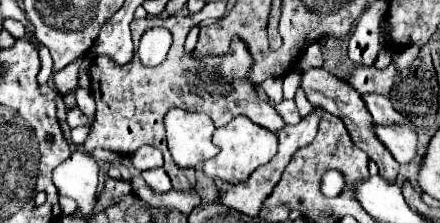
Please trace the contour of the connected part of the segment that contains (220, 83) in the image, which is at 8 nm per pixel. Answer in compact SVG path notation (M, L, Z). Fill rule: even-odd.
M151 16L133 20L133 26L131 26L133 44L139 46L139 38L143 36L143 32L158 26L171 30L173 38L169 54L161 64L155 67L143 66L137 52L133 54L133 62L129 62L129 66L113 66L109 58L93 60L89 68L89 76L91 76L91 96L97 102L97 118L83 146L85 146L85 152L103 148L103 150L127 156L127 154L133 154L133 150L139 150L139 146L151 144L163 152L165 170L173 182L173 188L195 190L195 170L193 172L181 170L179 166L175 166L171 154L167 154L163 118L171 108L205 112L211 116L215 126L225 126L229 120L243 114L271 132L279 132L285 126L285 120L279 116L273 104L267 104L257 98L255 86L251 82L245 82L245 72L251 66L251 54L245 42L241 42L241 38L231 40L231 52L223 58L211 58L211 56L193 58L191 54L183 52L185 36L189 32L189 16L187 18Z

